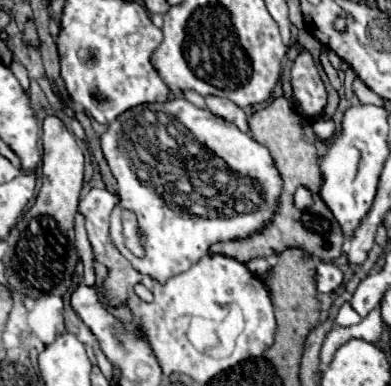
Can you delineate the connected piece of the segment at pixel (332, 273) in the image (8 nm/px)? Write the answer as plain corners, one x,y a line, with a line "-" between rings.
319,263
317,265
317,289
319,293
333,293
339,289
343,281
343,273
333,263

